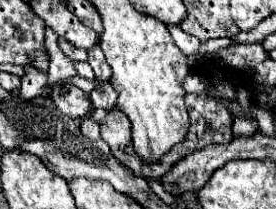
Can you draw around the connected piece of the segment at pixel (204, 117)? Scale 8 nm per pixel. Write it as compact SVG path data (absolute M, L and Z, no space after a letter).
M185 95L191 111L191 127L187 137L167 153L167 171L187 153L203 149L211 143L229 143L233 139L233 115L209 95Z

